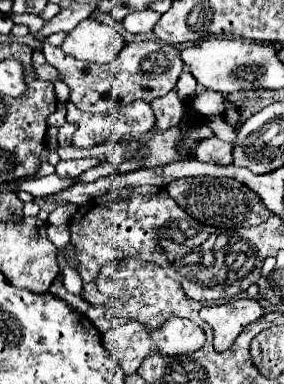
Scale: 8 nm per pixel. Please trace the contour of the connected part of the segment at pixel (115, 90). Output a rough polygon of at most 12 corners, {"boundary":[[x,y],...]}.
{"boundary":[[129,42],[109,64],[43,44],[69,100],[93,114],[149,102],[185,66],[169,42]]}

